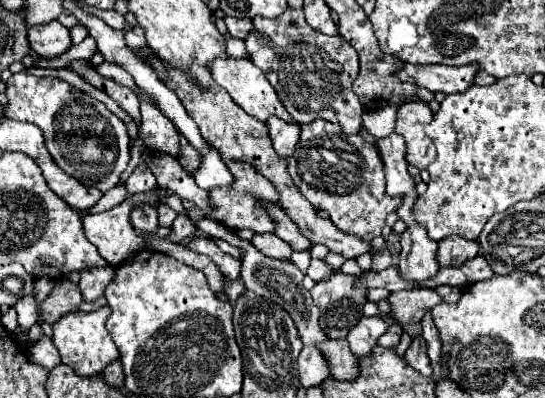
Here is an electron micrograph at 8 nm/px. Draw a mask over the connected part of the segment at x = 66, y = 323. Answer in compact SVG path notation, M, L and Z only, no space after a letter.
M104 305L96 311L84 313L84 311L70 311L66 317L58 319L52 329L54 329L54 345L60 351L62 363L70 365L78 375L82 377L92 377L104 371L104 367L120 357L118 347L114 345L108 329L106 329L106 319L110 315L110 307Z

